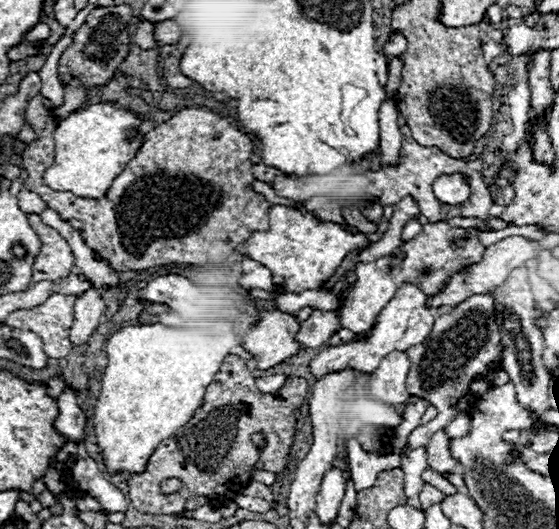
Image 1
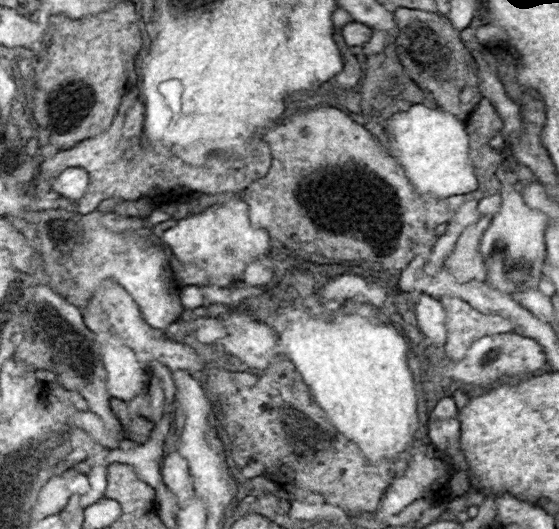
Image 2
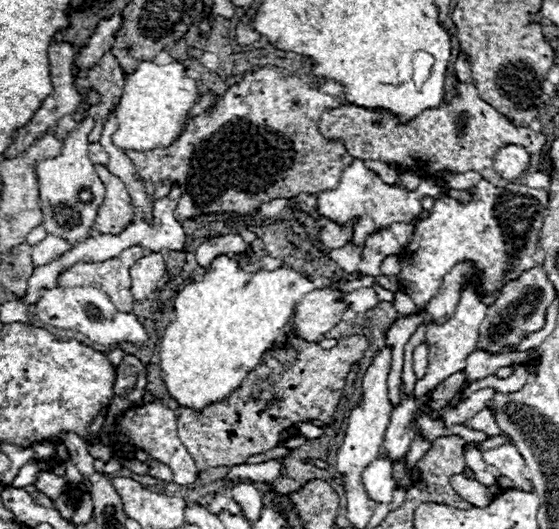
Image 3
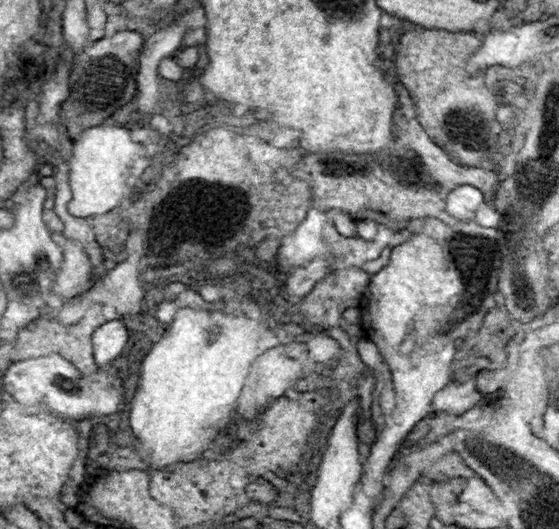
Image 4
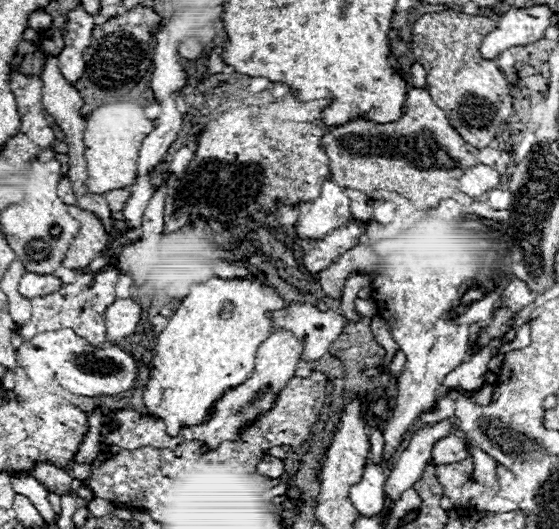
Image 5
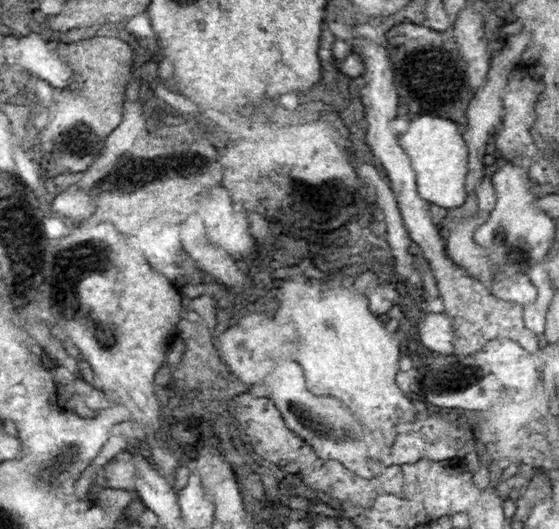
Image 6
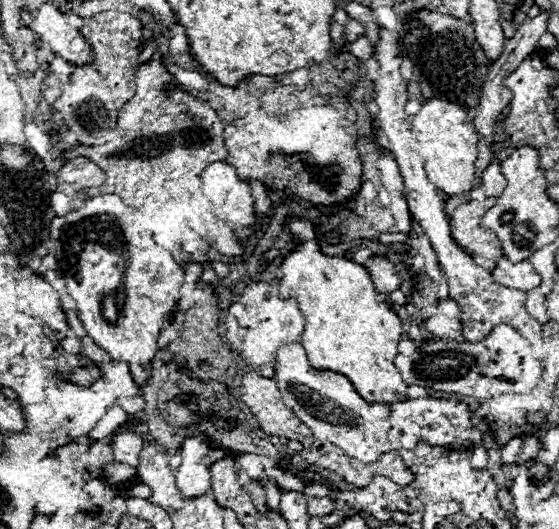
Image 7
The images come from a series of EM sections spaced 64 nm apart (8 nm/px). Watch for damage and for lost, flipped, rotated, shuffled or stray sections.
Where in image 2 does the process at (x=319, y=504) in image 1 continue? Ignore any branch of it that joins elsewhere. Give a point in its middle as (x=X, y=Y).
(x=175, y=477)

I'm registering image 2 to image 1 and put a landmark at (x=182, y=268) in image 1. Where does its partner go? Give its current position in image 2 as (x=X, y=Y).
(x=335, y=269)

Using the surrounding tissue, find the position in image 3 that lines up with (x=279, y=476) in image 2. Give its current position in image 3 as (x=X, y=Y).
(x=293, y=441)

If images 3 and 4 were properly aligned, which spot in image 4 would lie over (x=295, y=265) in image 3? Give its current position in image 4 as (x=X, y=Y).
(x=258, y=321)

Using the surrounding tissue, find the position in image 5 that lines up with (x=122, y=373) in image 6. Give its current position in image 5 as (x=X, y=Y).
(x=435, y=348)

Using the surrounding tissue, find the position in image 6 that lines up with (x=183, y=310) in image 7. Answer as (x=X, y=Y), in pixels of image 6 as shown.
(x=181, y=333)

